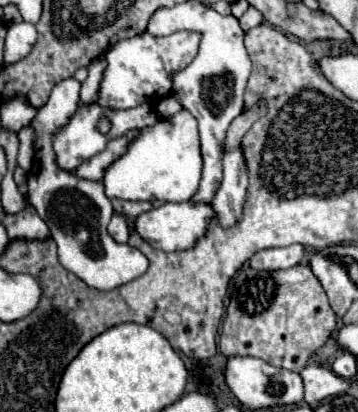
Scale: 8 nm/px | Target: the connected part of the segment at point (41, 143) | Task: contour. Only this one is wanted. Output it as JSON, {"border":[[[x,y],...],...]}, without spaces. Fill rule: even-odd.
{"border":[[[70,77],[60,81],[48,99],[48,103],[38,109],[38,115],[30,123],[36,131],[36,155],[32,171],[28,173],[28,203],[38,211],[42,221],[50,229],[50,237],[58,245],[58,261],[78,275],[88,287],[98,291],[112,291],[132,279],[140,277],[148,269],[148,259],[130,245],[120,245],[108,237],[106,225],[112,219],[112,203],[104,195],[104,185],[98,181],[78,179],[68,171],[62,171],[52,153],[52,133],[68,123],[80,105],[80,83]]]}

